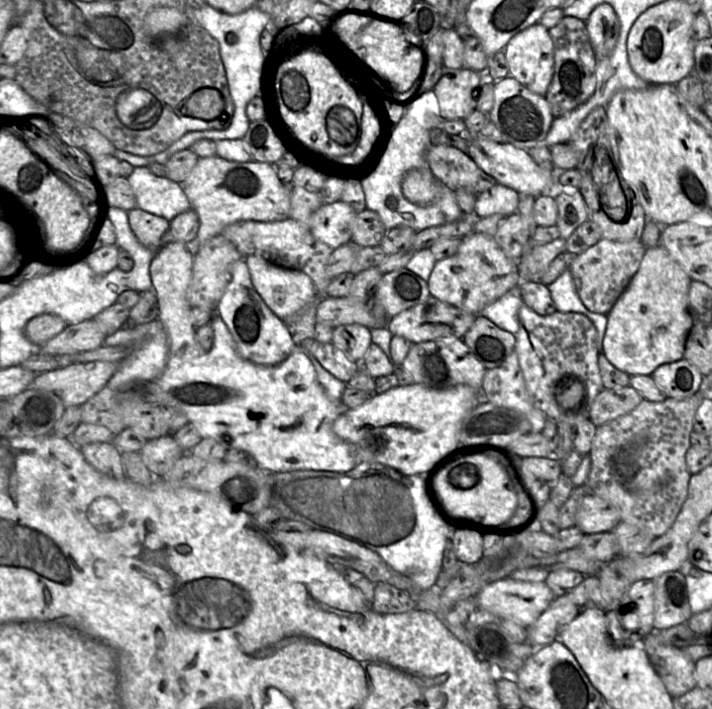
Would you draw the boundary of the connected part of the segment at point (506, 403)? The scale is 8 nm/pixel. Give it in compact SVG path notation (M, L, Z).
M515 350L501 366L486 369L481 397L496 406L524 413L532 426L530 433L542 432L548 420L546 414L534 406Z

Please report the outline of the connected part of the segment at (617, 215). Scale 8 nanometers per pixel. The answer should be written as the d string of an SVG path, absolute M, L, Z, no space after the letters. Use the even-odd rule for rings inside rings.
M597 146L594 149L592 176L594 184L600 191L600 203L608 217L621 221L624 213L625 196L618 174L609 158L606 149Z

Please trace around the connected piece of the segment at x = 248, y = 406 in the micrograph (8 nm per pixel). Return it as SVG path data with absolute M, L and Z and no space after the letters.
M173 241L164 247L161 247L150 264L150 276L153 288L156 292L159 315L158 319L162 322L168 336L169 358L163 373L154 381L148 382L147 392L144 394L144 399L148 402L159 403L180 410L187 417L188 422L191 422L198 430L202 439L213 438L218 442L230 448L237 448L249 452L256 460L258 467L271 472L288 472L294 470L318 470L332 472L347 472L354 468L358 462L355 457L355 446L350 444L333 431L333 422L346 409L341 400L331 398L322 385L319 383L315 368L307 356L306 351L296 345L293 352L281 363L277 365L261 365L253 363L241 357L237 351L236 343L228 330L223 319L214 313L210 322L214 330L213 346L209 351L204 350L195 340L196 329L191 321L191 305L188 300L188 289L192 279L193 254L189 251L188 245L180 241Z

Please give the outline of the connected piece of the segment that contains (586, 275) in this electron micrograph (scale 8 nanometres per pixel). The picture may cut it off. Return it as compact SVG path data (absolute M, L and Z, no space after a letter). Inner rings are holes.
M601 239L586 251L574 256L569 269L576 292L584 306L591 312L607 315L638 271L646 250L641 240L615 242Z

